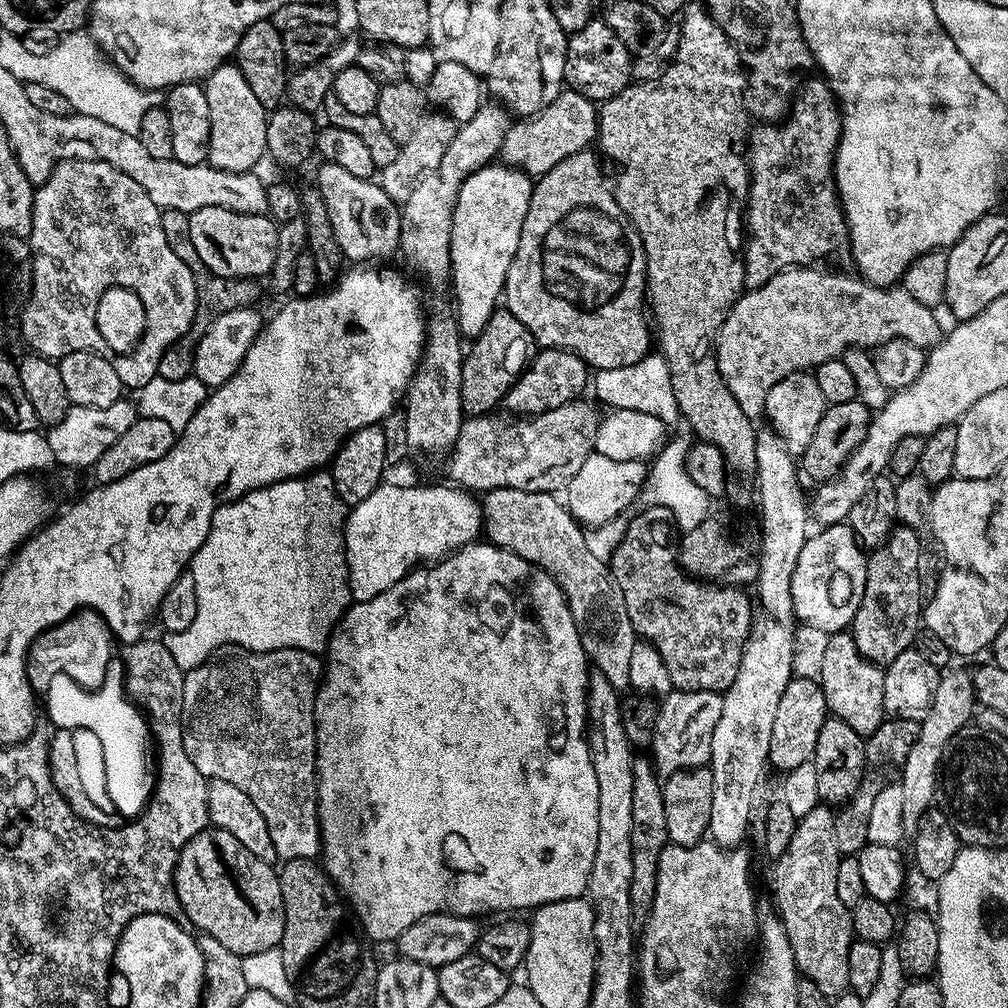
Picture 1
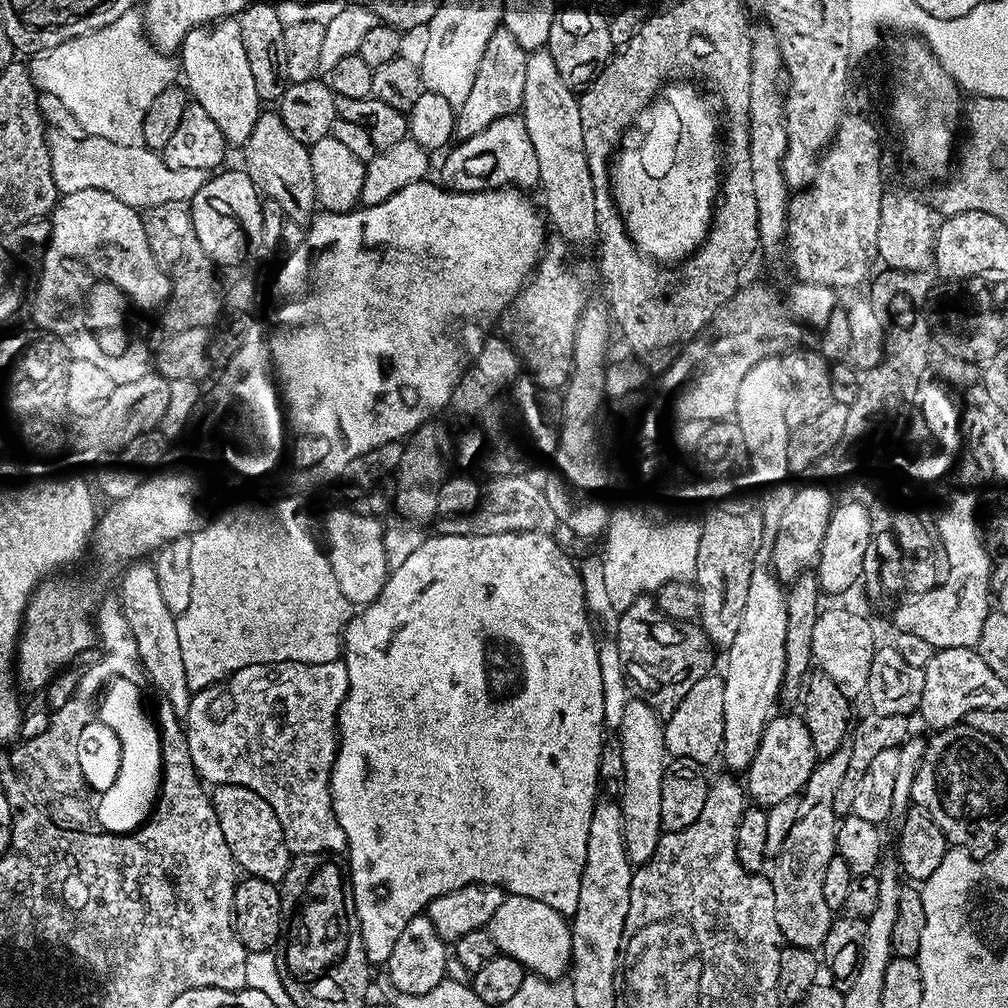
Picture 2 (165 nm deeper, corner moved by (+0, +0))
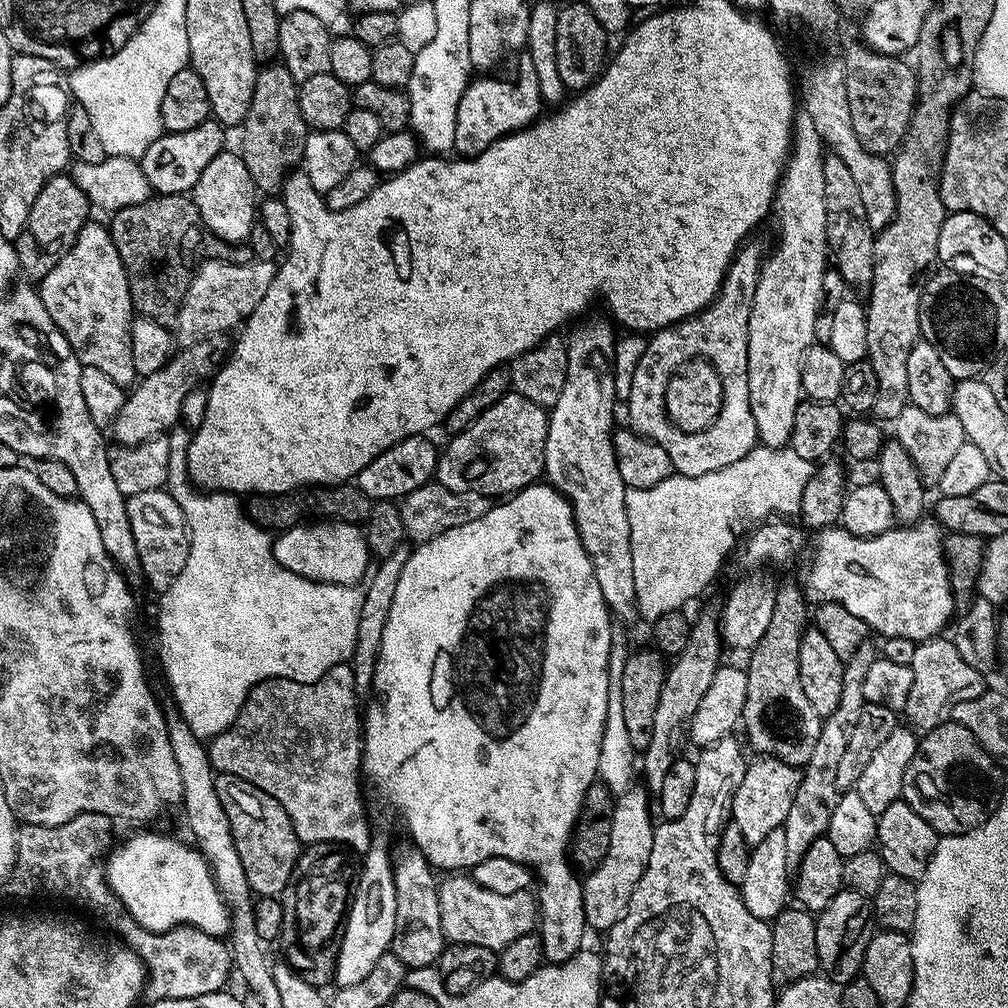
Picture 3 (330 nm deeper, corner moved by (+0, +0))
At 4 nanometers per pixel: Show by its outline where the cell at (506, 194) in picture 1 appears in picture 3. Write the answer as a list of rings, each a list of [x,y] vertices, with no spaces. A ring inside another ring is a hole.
[[[492,74],[481,76],[484,76],[481,80],[473,79],[469,83],[468,89],[458,102],[458,118],[454,122],[452,148],[460,151],[457,153],[464,158],[477,156],[503,136],[535,124],[541,115],[542,101],[536,76],[525,74],[518,77],[513,84],[508,80],[495,80]]]

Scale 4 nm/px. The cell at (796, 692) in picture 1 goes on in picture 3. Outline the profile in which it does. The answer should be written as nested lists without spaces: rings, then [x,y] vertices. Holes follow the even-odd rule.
[[[760,756],[749,763],[742,774],[742,782],[732,799],[731,823],[742,829],[742,838],[750,846],[755,846],[770,834],[770,830],[783,828],[786,814],[790,814],[790,806],[794,802],[794,794],[798,794],[801,769],[794,764],[775,760],[772,756]]]

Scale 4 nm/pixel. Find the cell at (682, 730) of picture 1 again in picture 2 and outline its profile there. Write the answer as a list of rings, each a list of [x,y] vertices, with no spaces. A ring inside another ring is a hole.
[[[712,672],[702,678],[679,703],[678,710],[672,712],[665,721],[665,746],[674,759],[686,758],[702,764],[719,757],[724,743],[725,732],[725,682],[723,675]]]

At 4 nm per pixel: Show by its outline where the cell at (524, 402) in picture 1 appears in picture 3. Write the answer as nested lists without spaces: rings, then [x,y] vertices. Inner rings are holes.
[[[515,390],[508,391],[501,400],[494,402],[494,406],[490,406],[482,413],[465,432],[457,432],[451,437],[452,441],[439,453],[435,479],[442,486],[455,492],[477,492],[489,498],[500,498],[505,494],[519,492],[529,484],[537,483],[544,470],[548,418],[549,413],[542,406],[530,402],[530,398],[522,398]]]

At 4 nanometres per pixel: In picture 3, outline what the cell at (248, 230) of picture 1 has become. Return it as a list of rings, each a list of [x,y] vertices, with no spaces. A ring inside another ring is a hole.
[[[231,150],[219,152],[214,162],[210,162],[206,170],[202,170],[202,178],[198,178],[190,193],[205,229],[228,244],[236,244],[239,240],[247,241],[251,228],[258,223],[257,186],[250,178],[250,170],[246,170],[243,156],[232,152]]]

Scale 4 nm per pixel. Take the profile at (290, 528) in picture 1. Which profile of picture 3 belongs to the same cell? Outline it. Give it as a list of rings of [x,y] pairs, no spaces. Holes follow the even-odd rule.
[[[180,468],[180,476],[168,476],[166,490],[178,502],[182,510],[184,520],[188,524],[188,557],[186,566],[182,566],[182,574],[174,578],[170,587],[163,589],[160,600],[160,613],[156,616],[156,632],[160,635],[160,664],[164,667],[164,676],[168,679],[168,684],[172,687],[174,706],[180,711],[184,721],[194,730],[194,734],[202,741],[211,741],[222,730],[229,728],[238,718],[250,690],[263,680],[275,680],[276,678],[286,678],[294,682],[314,682],[339,664],[349,663],[354,654],[354,646],[358,638],[358,613],[362,610],[362,598],[364,597],[363,587],[350,584],[320,584],[316,580],[307,580],[305,576],[294,574],[286,570],[276,560],[276,555],[272,553],[274,543],[269,529],[261,528],[255,524],[248,515],[243,503],[239,504],[237,497],[231,492],[205,492],[197,490],[189,475],[188,468]]]

